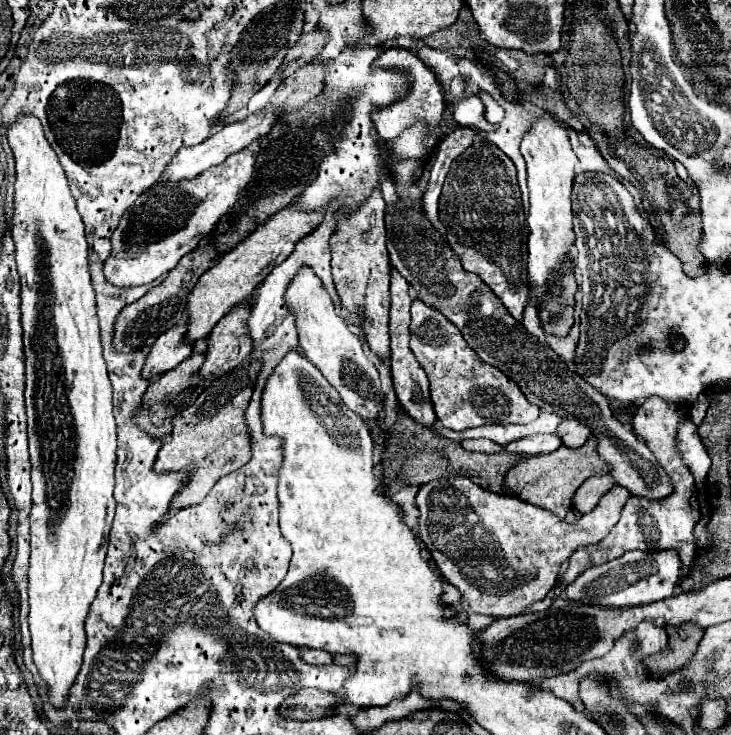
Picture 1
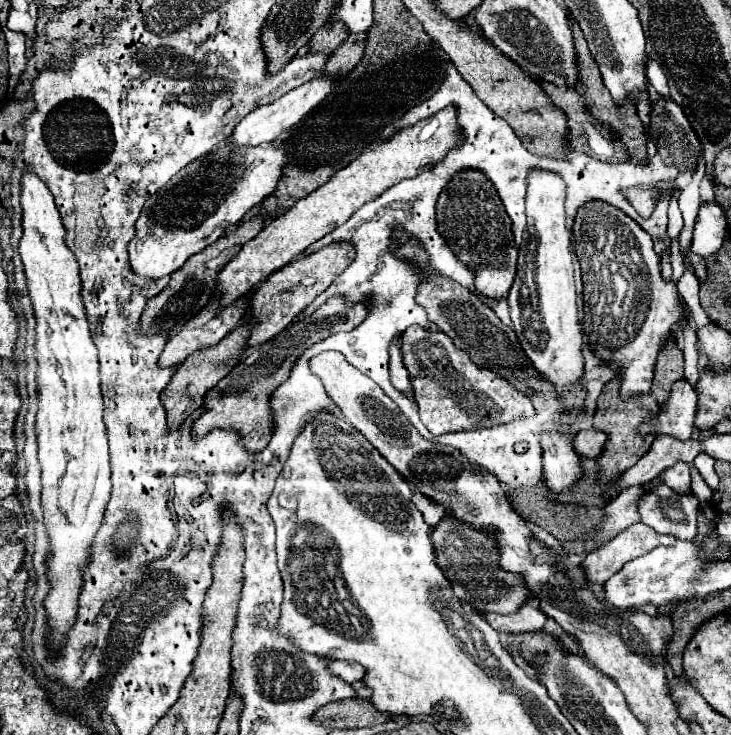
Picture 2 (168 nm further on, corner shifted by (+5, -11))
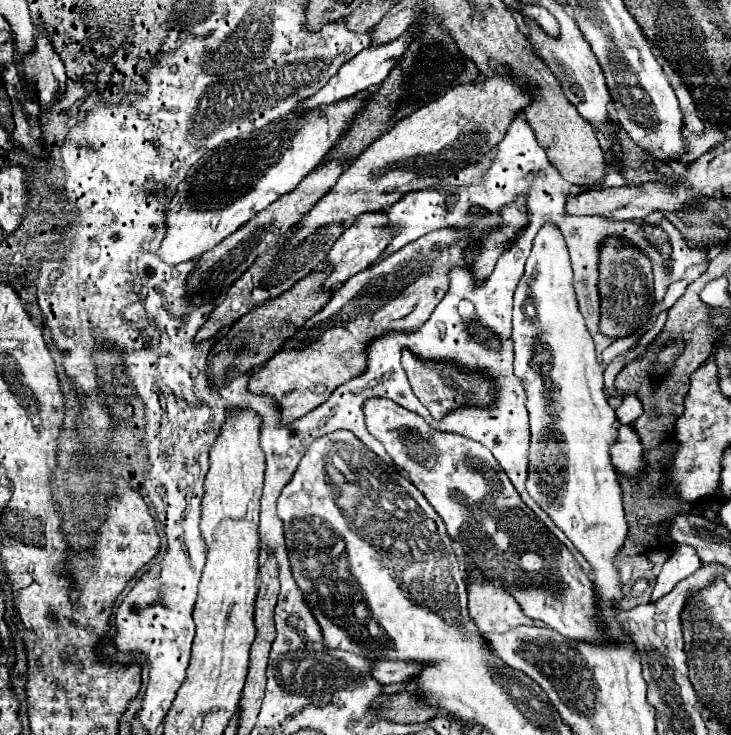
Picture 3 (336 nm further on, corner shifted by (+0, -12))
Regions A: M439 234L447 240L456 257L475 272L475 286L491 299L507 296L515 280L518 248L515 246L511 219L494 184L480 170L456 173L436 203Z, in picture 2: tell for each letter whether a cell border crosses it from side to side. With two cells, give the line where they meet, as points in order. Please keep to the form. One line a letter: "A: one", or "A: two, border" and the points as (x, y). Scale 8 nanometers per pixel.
A: one

